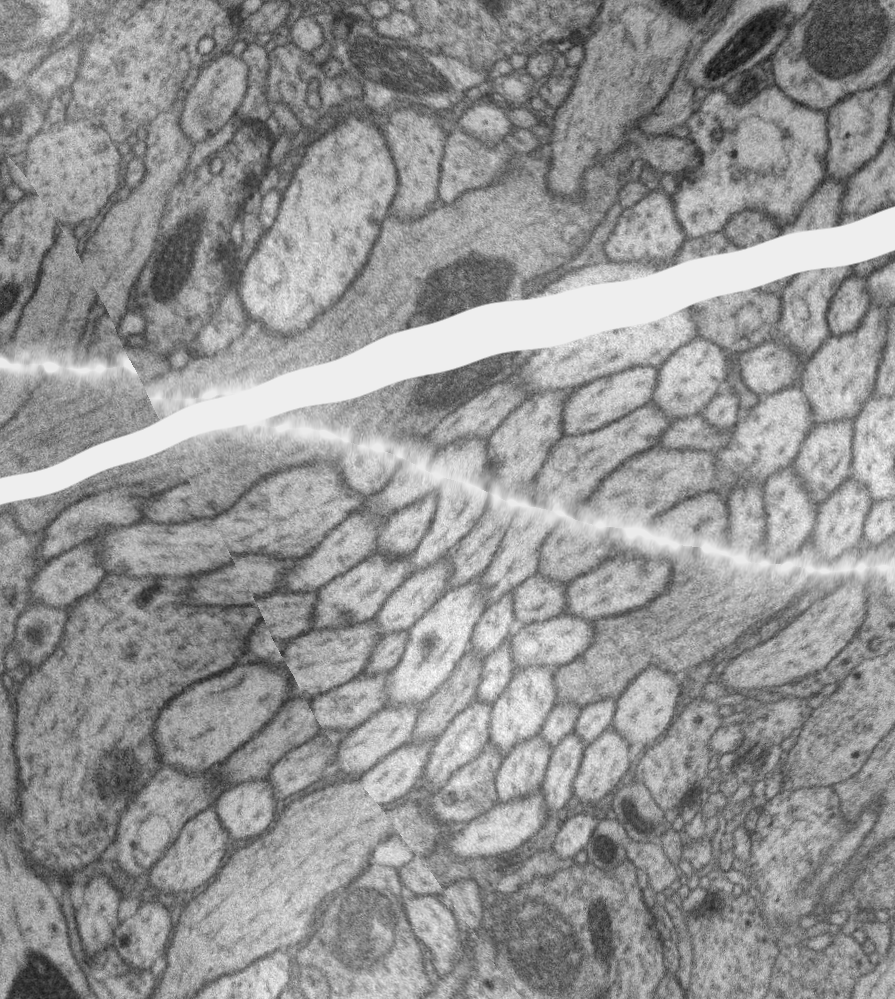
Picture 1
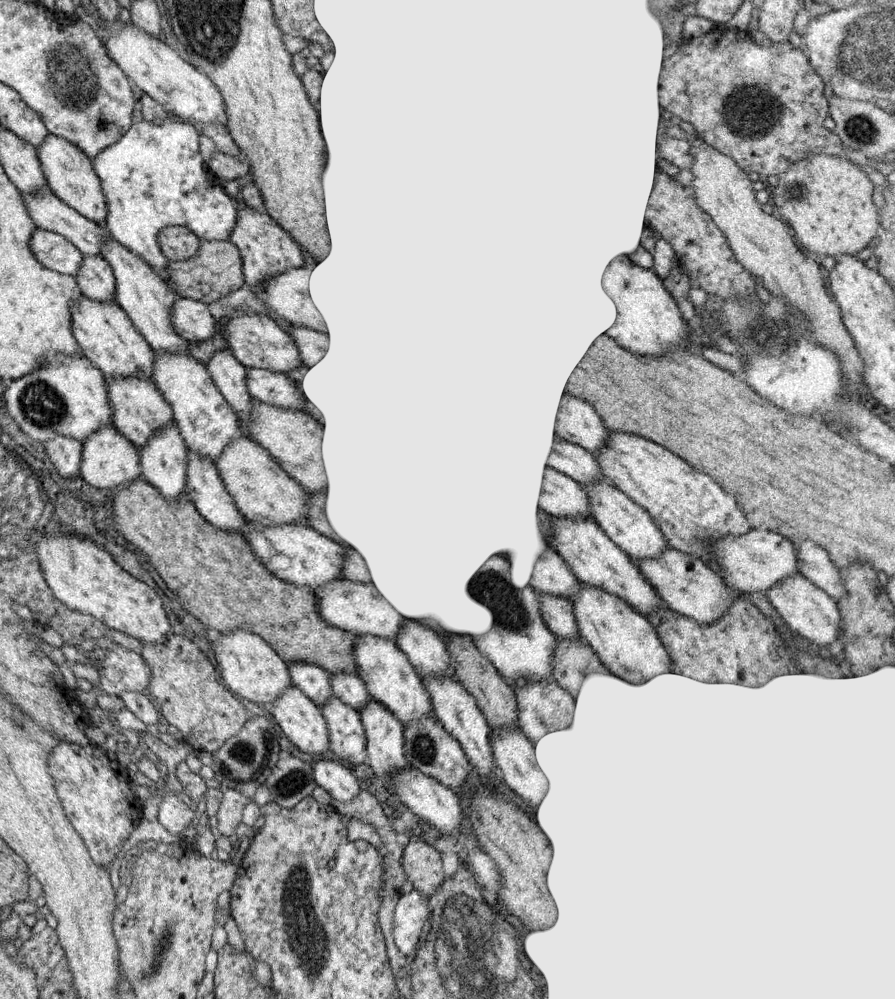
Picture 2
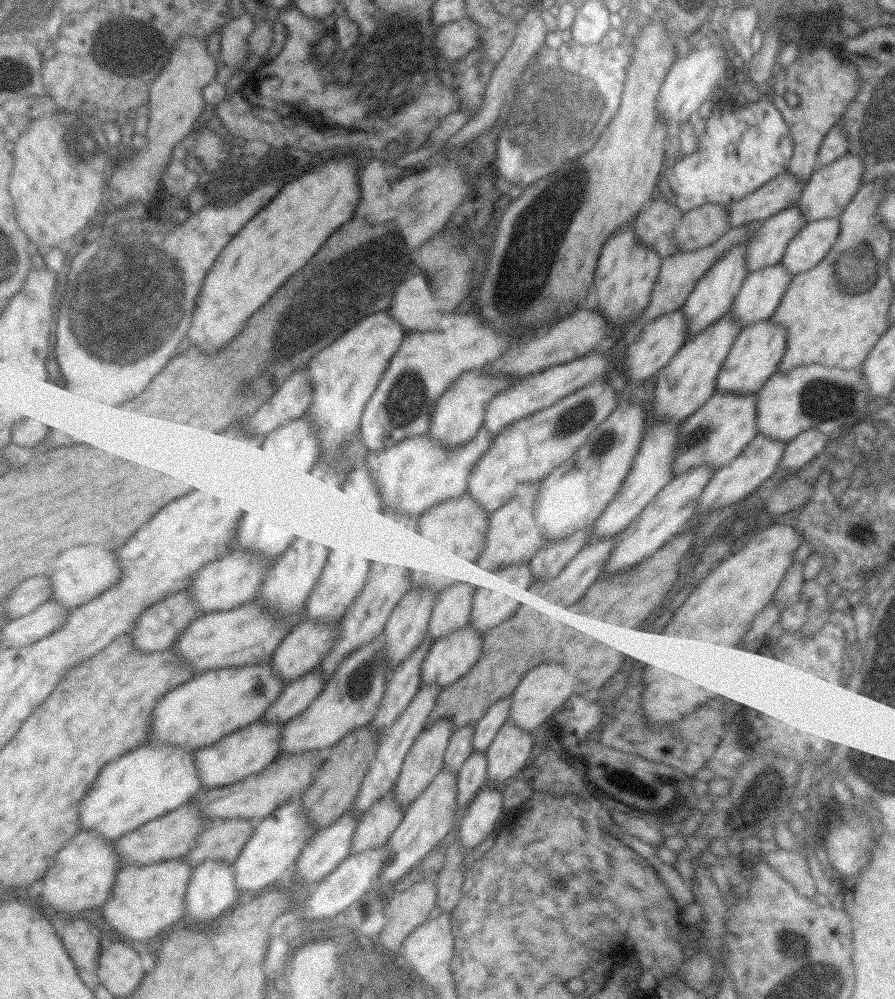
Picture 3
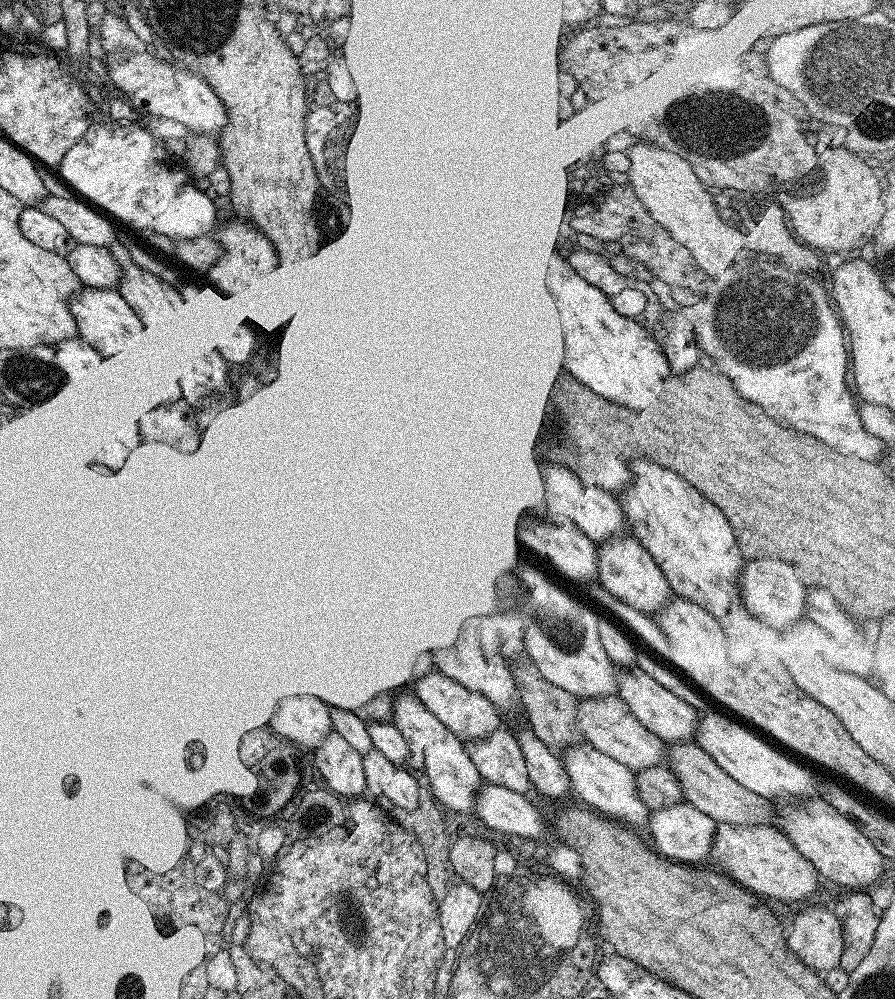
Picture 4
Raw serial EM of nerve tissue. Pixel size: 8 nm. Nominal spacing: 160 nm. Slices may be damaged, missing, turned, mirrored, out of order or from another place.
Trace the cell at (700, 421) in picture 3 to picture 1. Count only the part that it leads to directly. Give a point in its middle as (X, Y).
(825, 459)

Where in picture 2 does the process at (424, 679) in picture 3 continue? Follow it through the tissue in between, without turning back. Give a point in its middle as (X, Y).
(367, 609)

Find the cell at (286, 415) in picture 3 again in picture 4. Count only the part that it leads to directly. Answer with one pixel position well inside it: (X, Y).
(556, 494)

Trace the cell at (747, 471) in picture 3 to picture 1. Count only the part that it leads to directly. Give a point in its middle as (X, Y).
(839, 522)

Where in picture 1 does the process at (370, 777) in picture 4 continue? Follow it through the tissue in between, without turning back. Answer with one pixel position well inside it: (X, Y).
(559, 785)

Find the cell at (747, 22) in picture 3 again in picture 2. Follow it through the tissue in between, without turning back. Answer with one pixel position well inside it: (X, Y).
(146, 13)

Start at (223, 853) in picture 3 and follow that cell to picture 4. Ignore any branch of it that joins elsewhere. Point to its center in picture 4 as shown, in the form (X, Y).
(658, 787)

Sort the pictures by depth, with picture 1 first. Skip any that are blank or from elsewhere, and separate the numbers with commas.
1, 2, 4, 3

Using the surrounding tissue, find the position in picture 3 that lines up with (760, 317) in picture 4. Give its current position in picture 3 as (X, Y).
(127, 302)

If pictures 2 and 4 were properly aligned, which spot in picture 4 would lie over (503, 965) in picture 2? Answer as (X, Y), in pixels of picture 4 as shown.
(554, 935)

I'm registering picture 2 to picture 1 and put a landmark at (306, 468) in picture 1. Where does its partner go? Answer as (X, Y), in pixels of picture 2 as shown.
(612, 414)

